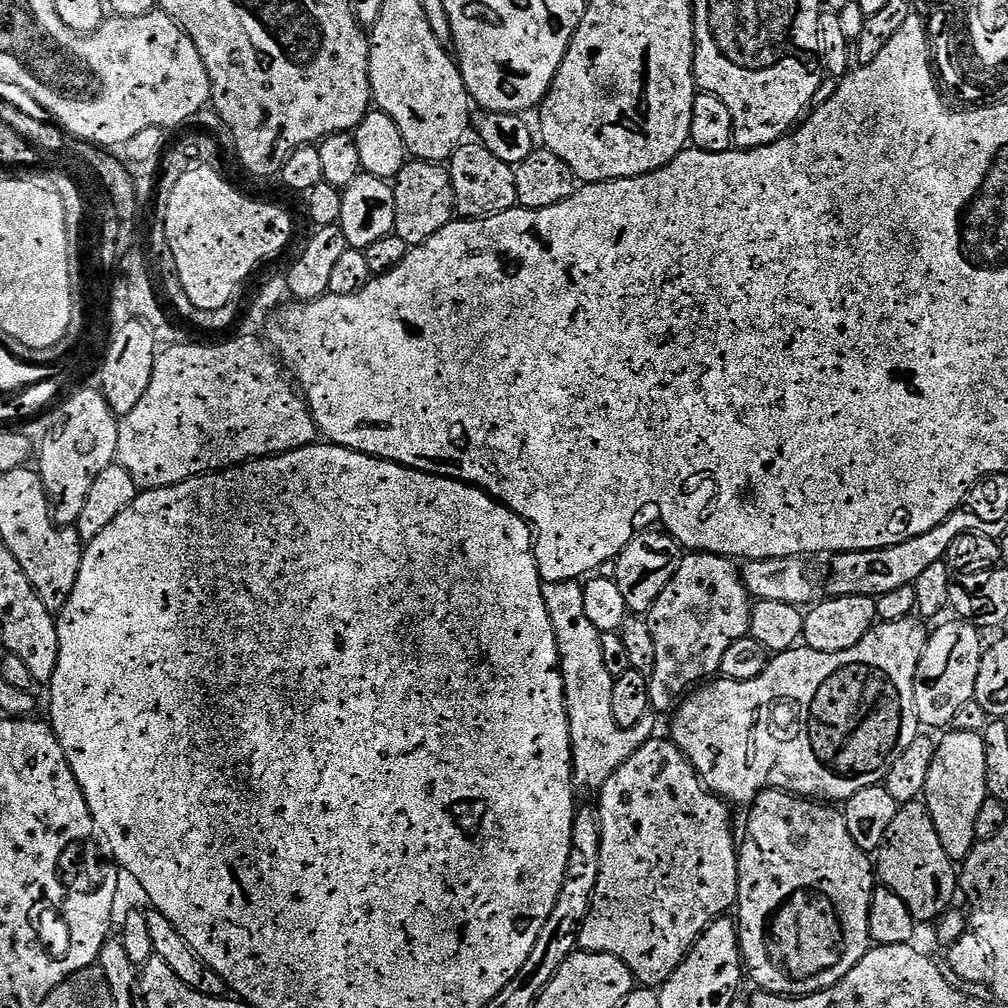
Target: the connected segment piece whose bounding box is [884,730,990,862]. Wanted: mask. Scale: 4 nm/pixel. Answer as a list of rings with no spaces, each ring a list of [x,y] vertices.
[[[949,731],[936,748],[930,768],[930,750],[917,740],[906,754],[899,756],[889,767],[884,786],[899,805],[916,799],[924,790],[928,795],[928,812],[932,815],[931,827],[935,828],[946,854],[953,862],[967,860],[976,847],[976,823],[988,794],[988,771],[986,770],[986,746],[979,732]]]

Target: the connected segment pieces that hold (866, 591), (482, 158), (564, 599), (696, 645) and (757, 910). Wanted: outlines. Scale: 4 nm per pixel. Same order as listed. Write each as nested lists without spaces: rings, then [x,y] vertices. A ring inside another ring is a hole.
[[[960,508],[946,518],[934,530],[913,540],[902,542],[893,548],[875,548],[869,552],[841,552],[833,555],[832,573],[828,576],[828,596],[871,596],[879,598],[899,587],[915,585],[924,570],[943,561],[953,551],[952,543],[960,535],[969,532],[987,533],[990,526],[972,510]]]
[[[465,142],[456,149],[450,161],[450,175],[452,177],[452,189],[456,199],[455,215],[460,218],[483,218],[497,216],[499,212],[505,212],[517,207],[516,198],[516,168],[511,164],[502,162],[502,158],[494,158],[490,150],[486,150],[479,142]]]
[[[567,580],[545,584],[544,601],[548,611],[548,619],[554,626],[554,634],[558,642],[558,663],[560,673],[564,675],[564,693],[568,703],[568,721],[572,735],[572,769],[574,780],[581,789],[593,788],[599,790],[604,787],[607,780],[620,769],[639,749],[647,743],[653,735],[648,722],[637,725],[631,731],[620,728],[614,718],[614,677],[610,670],[606,670],[606,658],[602,658],[601,632],[596,629],[594,622],[586,618],[586,602],[584,601],[584,584]]]
[[[713,552],[688,554],[677,566],[676,573],[667,577],[659,596],[651,601],[650,623],[656,655],[649,683],[653,709],[671,709],[672,699],[687,684],[695,685],[715,677],[720,672],[726,650],[749,635],[754,600],[749,596],[741,569],[738,564],[736,568],[736,564],[735,559],[716,556]]]
[[[769,790],[760,793],[760,797],[750,806],[752,814],[748,818],[748,841],[743,841],[740,857],[740,894],[738,897],[738,909],[742,922],[742,949],[743,963],[750,973],[750,980],[757,989],[773,992],[785,998],[791,996],[812,996],[823,994],[827,988],[833,988],[862,958],[867,954],[869,948],[873,947],[874,941],[870,934],[870,914],[872,906],[872,896],[877,887],[878,880],[874,875],[874,864],[870,861],[869,853],[864,852],[854,842],[850,836],[850,830],[844,821],[843,811],[834,809],[824,802],[817,802],[812,798],[794,796],[790,792],[779,790]]]

